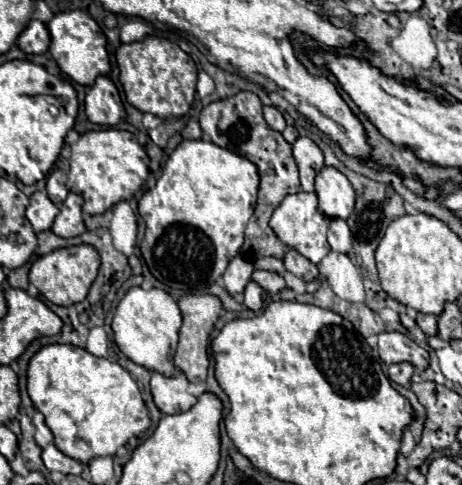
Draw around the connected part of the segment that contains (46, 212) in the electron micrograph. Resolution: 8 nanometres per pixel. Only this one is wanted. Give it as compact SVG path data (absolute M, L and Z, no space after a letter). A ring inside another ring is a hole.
M36 191L30 197L30 205L26 209L26 219L32 223L36 233L48 231L58 215L58 207L48 199L44 191Z

